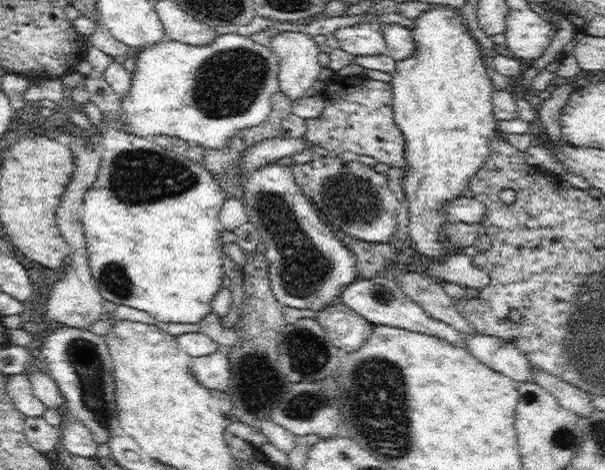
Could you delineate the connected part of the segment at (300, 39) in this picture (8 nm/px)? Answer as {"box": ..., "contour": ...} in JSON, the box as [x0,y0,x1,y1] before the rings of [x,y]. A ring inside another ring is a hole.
{"box":[270,31,323,103],"contour":[[[290,31],[272,35],[270,45],[279,61],[279,91],[296,103],[306,96],[323,68],[318,63],[320,48],[310,35]]]}

